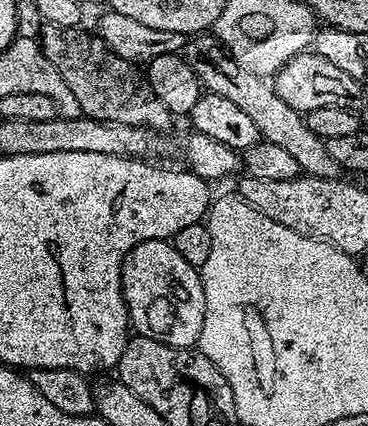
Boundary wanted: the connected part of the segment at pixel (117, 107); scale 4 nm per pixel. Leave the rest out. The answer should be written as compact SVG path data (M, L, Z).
M46 24L39 35L41 51L59 70L68 89L74 94L82 114L104 123L122 123L147 127L150 131L165 133L171 122L167 105L155 97L146 76L141 75L134 64L119 57L105 46L105 42L94 32L83 31L81 27L61 27Z

